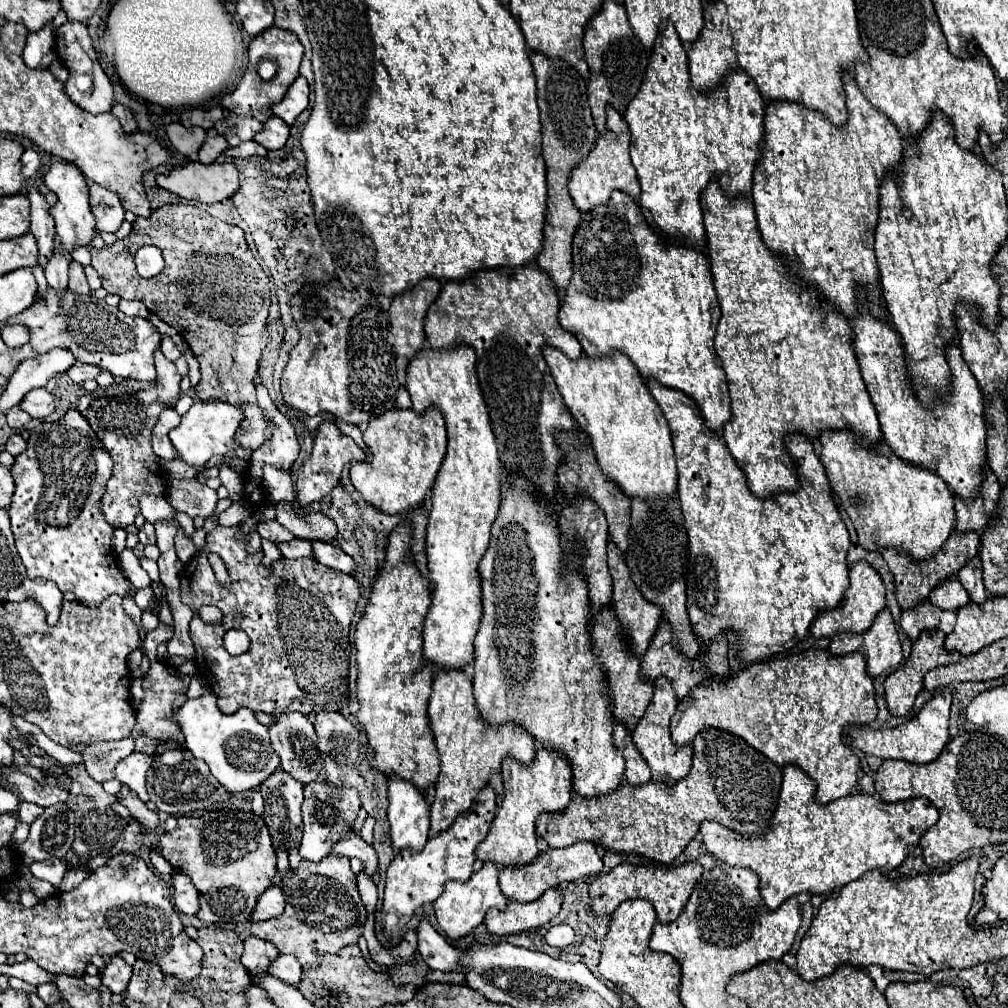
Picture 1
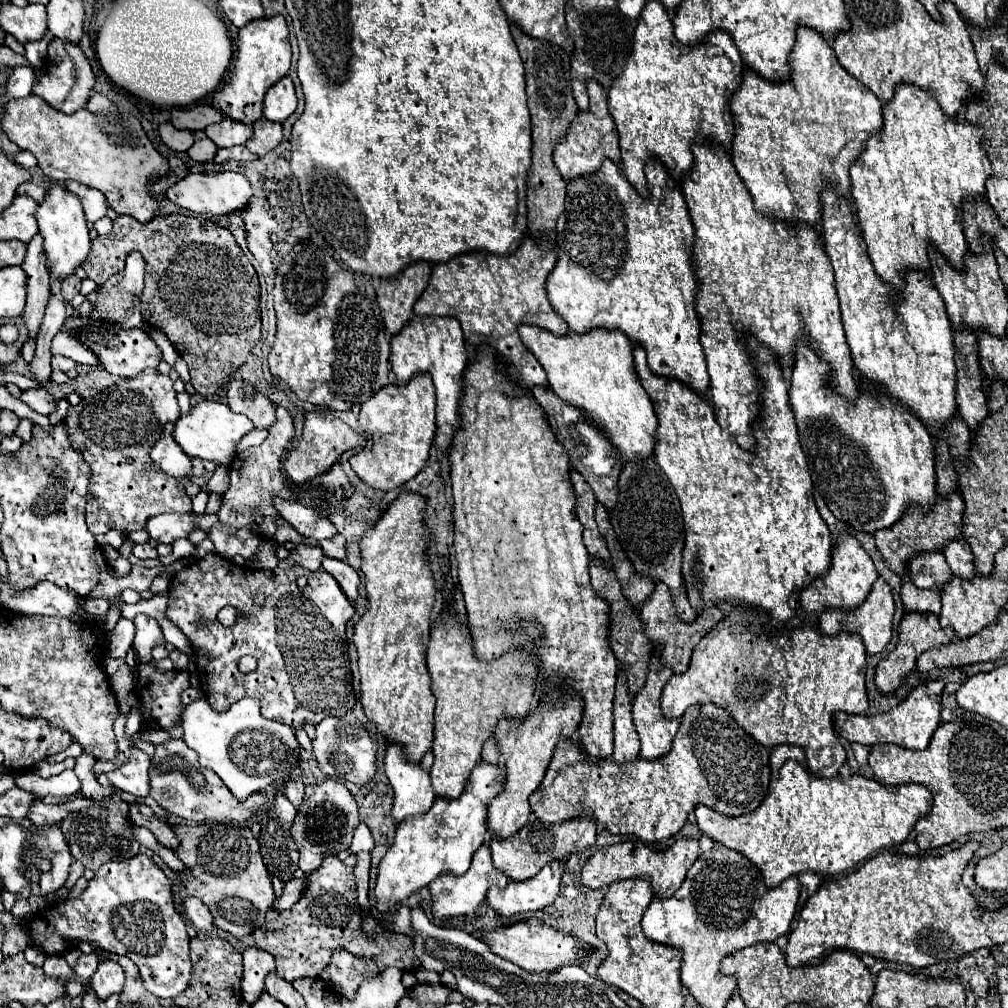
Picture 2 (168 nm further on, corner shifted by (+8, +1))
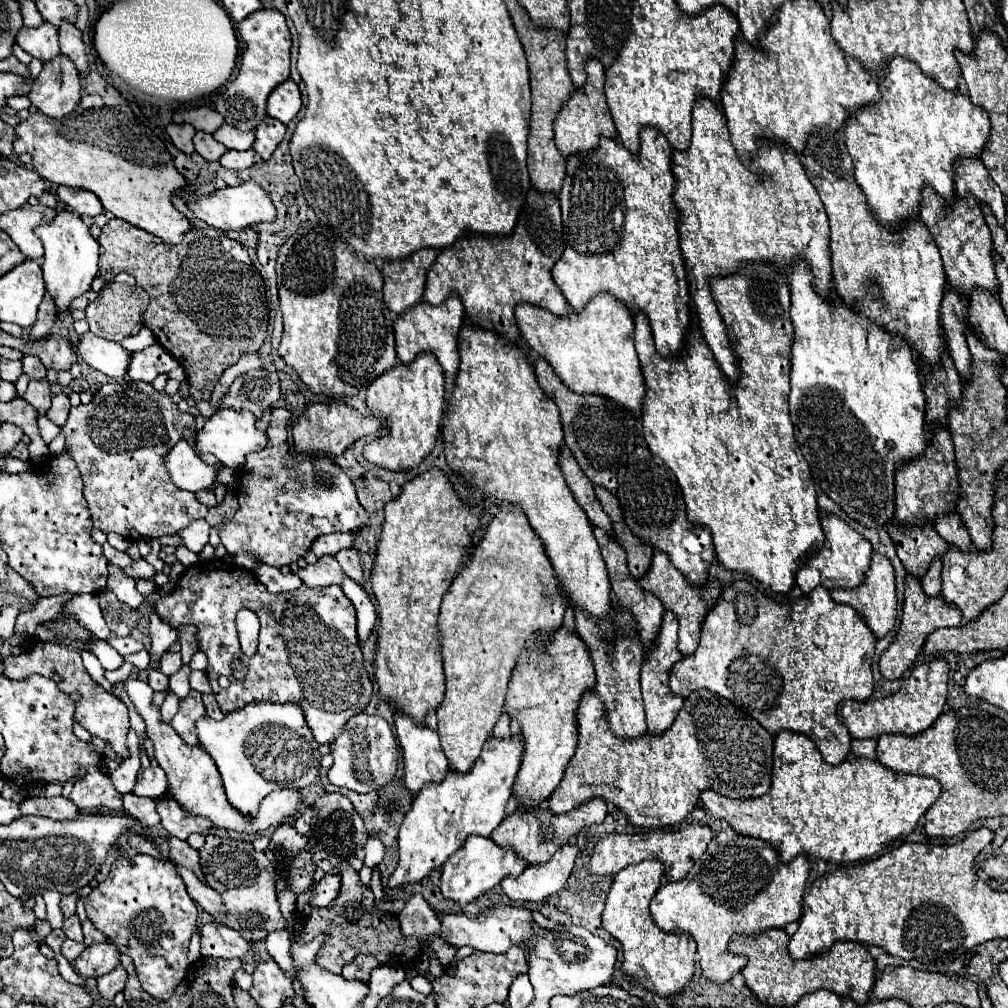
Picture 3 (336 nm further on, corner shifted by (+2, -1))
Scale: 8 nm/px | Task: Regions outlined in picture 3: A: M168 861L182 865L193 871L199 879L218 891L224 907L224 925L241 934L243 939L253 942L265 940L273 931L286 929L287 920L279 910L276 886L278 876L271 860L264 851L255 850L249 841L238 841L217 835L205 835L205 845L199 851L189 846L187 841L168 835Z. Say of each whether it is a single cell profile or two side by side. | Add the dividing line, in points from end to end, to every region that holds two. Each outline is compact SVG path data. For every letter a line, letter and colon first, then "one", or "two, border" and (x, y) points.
A: two, border (198, 851), (198, 859), (204, 879)

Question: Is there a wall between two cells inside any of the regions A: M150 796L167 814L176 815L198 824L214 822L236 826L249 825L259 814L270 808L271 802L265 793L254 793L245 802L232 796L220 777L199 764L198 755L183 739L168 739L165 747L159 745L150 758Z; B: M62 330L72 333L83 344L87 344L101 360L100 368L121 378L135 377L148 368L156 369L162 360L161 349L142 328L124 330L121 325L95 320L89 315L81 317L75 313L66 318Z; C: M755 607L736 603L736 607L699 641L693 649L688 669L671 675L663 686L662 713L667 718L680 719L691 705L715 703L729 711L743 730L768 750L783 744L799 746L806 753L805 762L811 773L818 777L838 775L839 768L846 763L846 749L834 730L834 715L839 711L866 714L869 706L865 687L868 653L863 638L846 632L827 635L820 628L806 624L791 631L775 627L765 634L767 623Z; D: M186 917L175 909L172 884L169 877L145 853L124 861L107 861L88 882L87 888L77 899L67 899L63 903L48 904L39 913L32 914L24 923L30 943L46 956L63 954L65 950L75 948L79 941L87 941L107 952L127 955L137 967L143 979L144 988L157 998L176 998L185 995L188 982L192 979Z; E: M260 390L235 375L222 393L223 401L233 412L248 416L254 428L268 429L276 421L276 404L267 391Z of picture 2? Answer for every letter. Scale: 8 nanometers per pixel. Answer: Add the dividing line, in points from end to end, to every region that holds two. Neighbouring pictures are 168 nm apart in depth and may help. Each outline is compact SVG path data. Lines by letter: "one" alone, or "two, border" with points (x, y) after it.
A: one
B: one
C: one
D: one
E: one

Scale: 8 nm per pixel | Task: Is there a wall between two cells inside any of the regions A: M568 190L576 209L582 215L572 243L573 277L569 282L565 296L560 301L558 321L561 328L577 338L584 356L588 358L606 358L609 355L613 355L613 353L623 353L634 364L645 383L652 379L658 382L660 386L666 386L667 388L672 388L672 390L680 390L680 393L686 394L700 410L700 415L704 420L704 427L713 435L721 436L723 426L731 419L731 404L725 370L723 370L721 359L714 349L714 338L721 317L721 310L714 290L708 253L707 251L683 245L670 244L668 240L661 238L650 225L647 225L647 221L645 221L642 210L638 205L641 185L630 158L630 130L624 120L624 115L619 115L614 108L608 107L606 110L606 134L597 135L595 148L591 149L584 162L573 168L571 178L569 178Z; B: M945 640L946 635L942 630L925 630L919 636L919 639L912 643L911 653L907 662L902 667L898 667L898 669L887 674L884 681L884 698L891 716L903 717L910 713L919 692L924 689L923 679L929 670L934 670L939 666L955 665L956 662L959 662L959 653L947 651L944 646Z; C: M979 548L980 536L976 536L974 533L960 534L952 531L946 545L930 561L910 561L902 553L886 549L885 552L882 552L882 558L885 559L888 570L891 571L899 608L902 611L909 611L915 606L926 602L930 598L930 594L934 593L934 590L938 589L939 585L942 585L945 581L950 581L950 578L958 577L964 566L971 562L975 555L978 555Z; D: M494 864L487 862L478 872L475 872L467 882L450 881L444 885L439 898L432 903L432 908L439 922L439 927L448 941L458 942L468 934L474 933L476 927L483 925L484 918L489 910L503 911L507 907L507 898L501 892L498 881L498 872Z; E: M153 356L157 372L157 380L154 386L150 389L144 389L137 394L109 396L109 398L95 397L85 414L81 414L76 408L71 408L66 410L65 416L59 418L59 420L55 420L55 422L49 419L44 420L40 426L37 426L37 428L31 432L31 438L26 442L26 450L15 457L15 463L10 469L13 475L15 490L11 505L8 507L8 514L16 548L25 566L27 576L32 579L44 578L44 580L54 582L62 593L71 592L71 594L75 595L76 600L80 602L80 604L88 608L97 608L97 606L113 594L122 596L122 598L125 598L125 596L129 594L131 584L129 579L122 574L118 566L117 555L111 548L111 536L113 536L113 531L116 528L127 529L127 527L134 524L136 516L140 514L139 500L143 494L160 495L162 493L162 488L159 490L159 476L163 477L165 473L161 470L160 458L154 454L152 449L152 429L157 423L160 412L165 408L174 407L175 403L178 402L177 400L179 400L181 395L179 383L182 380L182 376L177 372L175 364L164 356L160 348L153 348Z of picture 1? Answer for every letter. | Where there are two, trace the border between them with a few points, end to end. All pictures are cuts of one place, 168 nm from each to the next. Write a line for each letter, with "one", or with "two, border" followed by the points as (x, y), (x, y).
A: two, border (637, 203), (626, 193), (615, 190), (606, 204), (582, 213)
B: one
C: one
D: one
E: two, border (84, 414), (112, 460), (112, 473), (100, 498), (99, 508), (115, 528)

